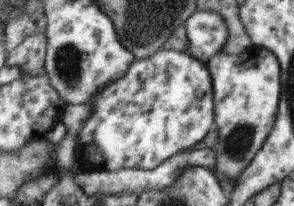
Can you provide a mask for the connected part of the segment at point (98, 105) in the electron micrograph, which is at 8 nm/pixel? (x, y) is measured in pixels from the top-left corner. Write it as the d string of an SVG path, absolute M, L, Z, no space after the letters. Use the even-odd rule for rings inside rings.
M158 49L152 56L136 59L117 82L94 95L91 118L82 127L77 159L92 170L155 169L167 158L196 146L215 129L213 88L207 64L192 58L186 51Z

